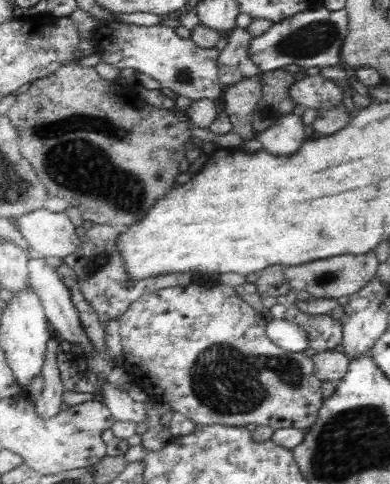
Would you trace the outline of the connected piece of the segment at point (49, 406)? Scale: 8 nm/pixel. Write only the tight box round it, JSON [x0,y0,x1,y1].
[35,334,63,418]

